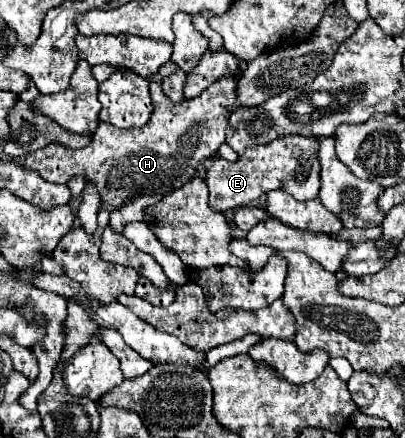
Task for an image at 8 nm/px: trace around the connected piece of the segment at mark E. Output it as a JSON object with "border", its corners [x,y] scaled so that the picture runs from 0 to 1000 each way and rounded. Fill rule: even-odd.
{"border":[[[714,308],[679,317],[664,331],[615,336],[585,372],[565,372],[556,363],[531,363],[516,381],[516,400],[506,409],[516,427],[516,468],[541,482],[570,482],[595,468],[615,468],[620,459],[640,454],[649,441],[669,432],[699,432],[704,441],[723,445],[733,459],[778,454],[788,445],[788,317],[748,313],[748,308]]]}

